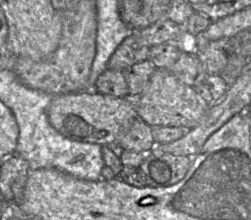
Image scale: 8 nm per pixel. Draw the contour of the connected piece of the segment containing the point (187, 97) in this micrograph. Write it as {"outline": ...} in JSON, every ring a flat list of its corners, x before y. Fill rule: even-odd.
{"outline":[[157,68,142,91,136,110,138,116,152,127,179,126,189,130,203,120,209,106,193,87,180,82,170,69]]}

